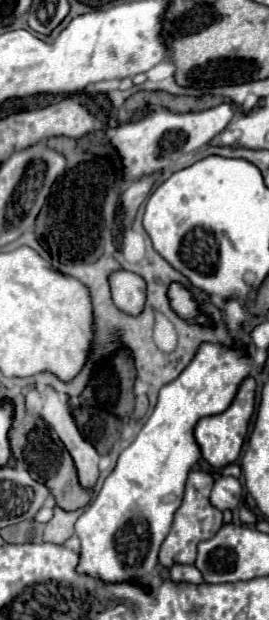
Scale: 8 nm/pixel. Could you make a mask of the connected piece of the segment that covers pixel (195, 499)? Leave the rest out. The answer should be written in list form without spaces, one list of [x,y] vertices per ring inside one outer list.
[[[192,471],[188,475],[182,505],[176,509],[174,521],[172,521],[172,529],[170,529],[168,537],[164,539],[164,543],[160,547],[160,563],[164,567],[170,567],[172,563],[194,563],[196,545],[200,541],[210,539],[212,535],[216,535],[216,531],[224,525],[222,511],[212,507],[212,503],[208,499],[210,491],[212,491],[212,485],[214,485],[214,479],[208,473],[204,473],[204,471]]]

